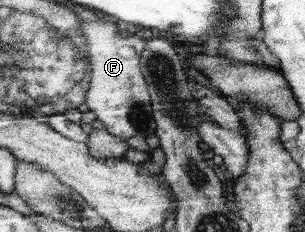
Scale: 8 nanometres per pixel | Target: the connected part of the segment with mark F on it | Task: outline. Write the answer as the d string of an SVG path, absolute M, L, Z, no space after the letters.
M109 21L83 23L88 41L88 57L92 69L90 89L86 93L86 104L96 119L115 137L129 139L135 135L147 138L155 131L155 120L151 115L151 99L147 82L139 69L139 57L145 49L145 41L139 37L127 37Z

